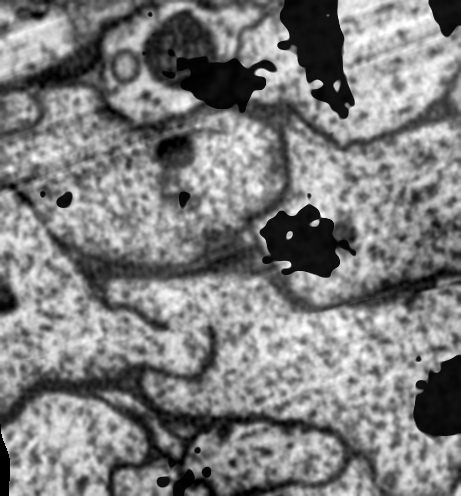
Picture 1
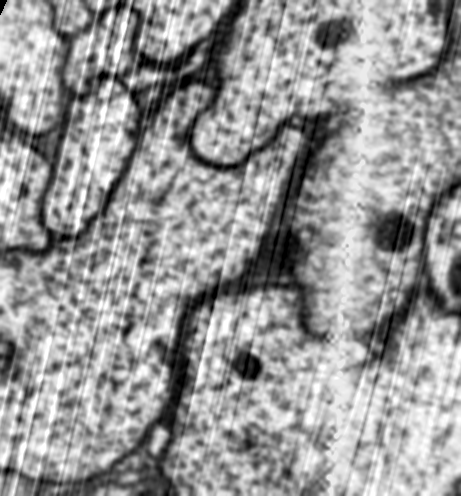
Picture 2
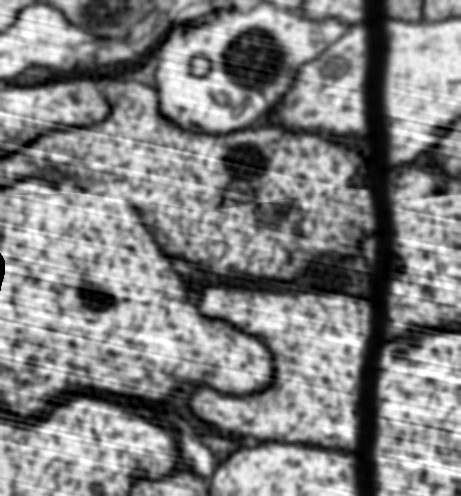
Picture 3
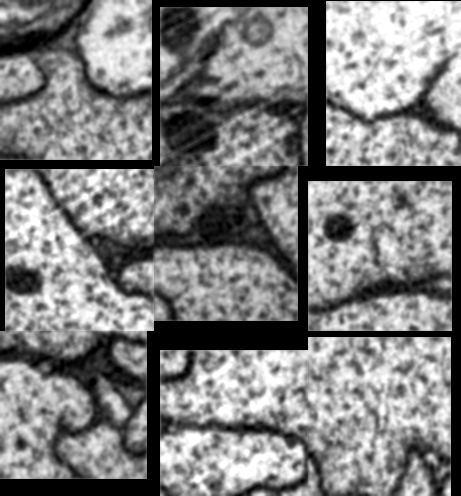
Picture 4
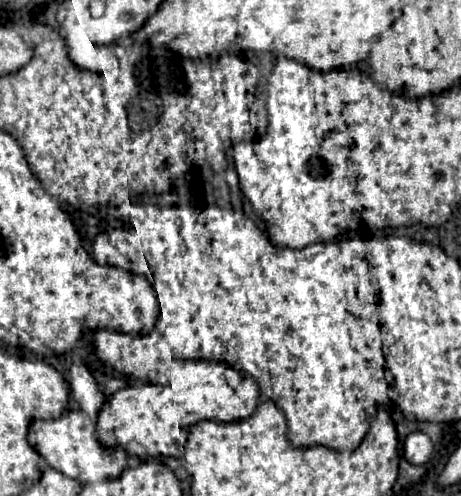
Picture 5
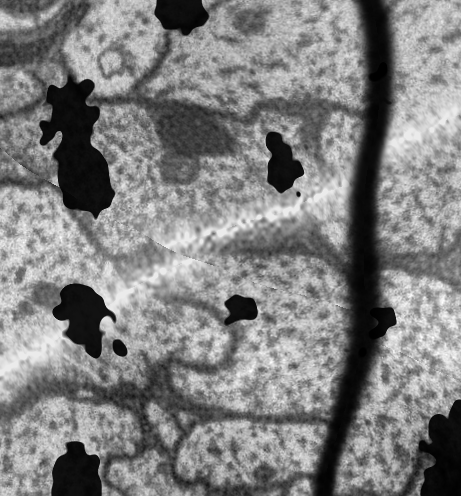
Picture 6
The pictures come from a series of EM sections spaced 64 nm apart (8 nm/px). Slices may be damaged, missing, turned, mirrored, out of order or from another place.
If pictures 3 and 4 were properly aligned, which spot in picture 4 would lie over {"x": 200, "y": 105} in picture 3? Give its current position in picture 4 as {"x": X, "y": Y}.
{"x": 128, "y": 65}

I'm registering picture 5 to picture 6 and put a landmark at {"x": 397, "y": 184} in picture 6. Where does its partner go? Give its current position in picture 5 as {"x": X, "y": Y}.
{"x": 397, "y": 156}

